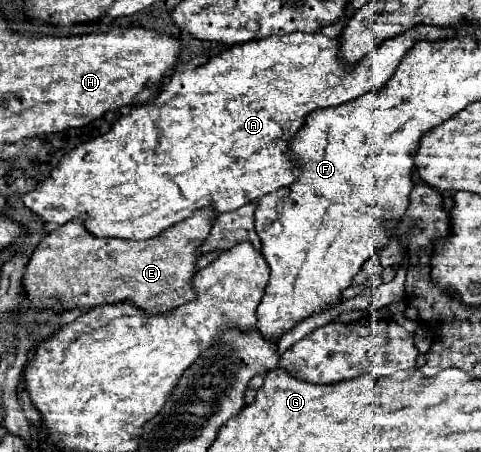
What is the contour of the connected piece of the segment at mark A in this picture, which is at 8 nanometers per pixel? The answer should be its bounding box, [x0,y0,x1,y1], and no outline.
[22,25,454,239]

